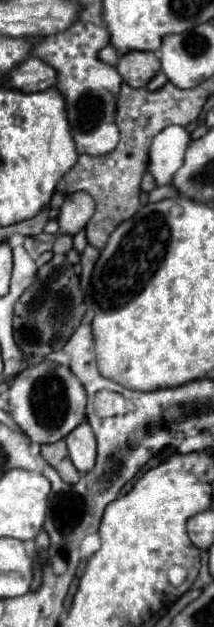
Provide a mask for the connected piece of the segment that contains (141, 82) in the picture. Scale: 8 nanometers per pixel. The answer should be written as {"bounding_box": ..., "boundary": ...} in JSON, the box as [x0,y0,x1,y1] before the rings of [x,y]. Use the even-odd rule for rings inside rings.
{"bounding_box":[117,52,161,88],"boundary":[[[129,52],[119,58],[117,70],[131,88],[145,88],[161,70],[161,64],[153,52]]]}

